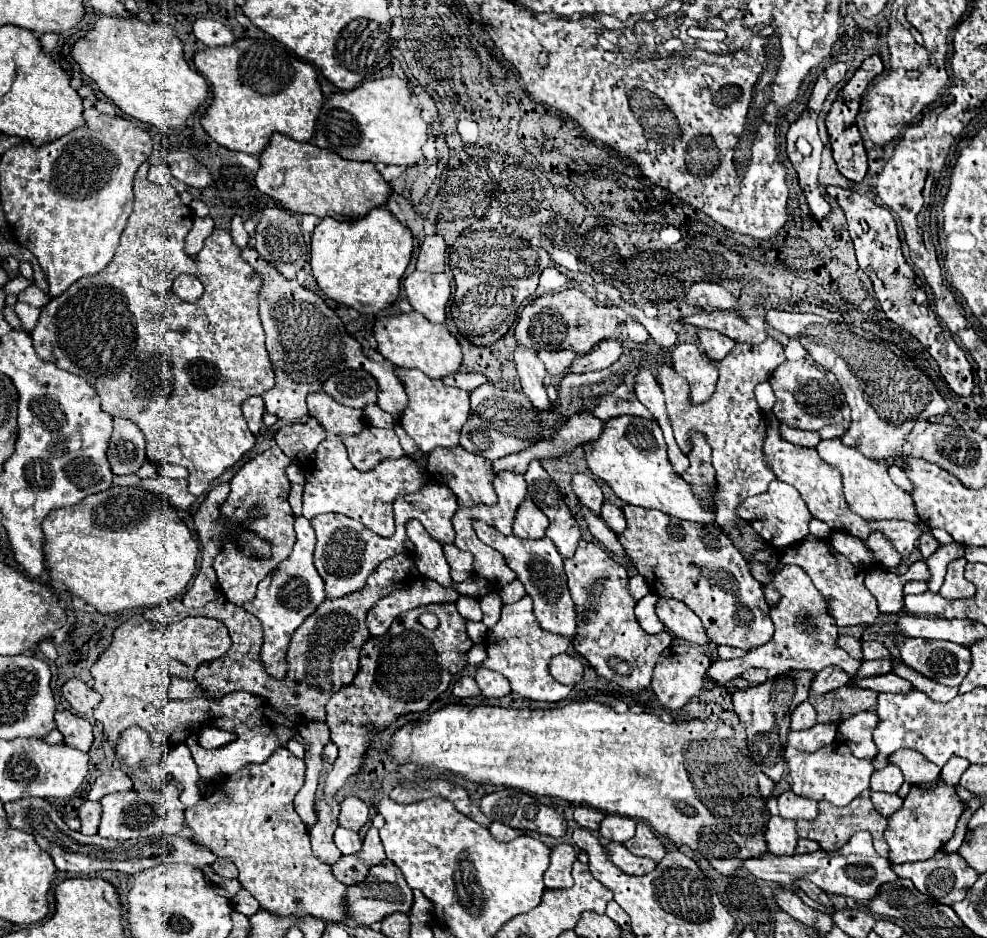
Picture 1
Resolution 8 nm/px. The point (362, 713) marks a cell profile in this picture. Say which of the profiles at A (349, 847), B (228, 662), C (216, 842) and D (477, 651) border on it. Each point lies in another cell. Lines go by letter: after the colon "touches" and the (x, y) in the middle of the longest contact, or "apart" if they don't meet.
A: touches (334, 842)
B: touches (352, 679)
C: touches (316, 854)
D: touches (467, 653)

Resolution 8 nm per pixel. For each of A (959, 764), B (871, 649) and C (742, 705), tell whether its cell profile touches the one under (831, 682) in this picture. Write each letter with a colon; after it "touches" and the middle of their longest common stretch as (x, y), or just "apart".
A: apart
B: apart
C: touches (810, 685)

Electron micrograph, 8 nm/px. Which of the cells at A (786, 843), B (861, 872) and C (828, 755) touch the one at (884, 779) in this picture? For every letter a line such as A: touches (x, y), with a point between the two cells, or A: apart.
A: apart
B: apart
C: touches (870, 777)

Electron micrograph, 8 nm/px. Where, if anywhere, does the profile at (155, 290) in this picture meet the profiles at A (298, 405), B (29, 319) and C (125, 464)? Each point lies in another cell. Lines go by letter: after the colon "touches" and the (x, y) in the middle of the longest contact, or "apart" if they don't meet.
A: touches (260, 319)
B: touches (37, 320)
C: touches (139, 429)

